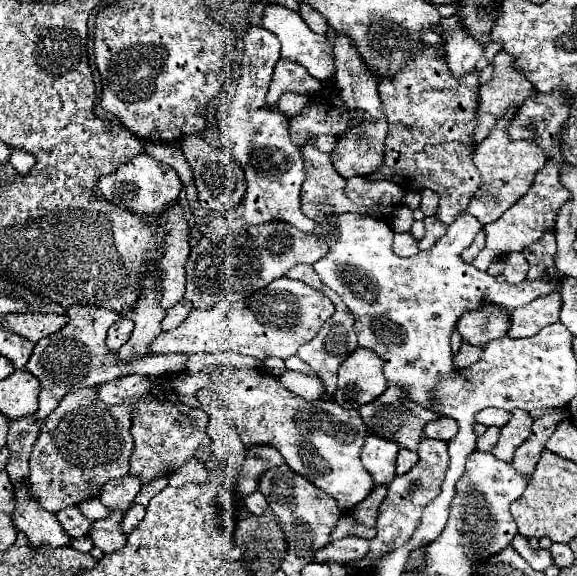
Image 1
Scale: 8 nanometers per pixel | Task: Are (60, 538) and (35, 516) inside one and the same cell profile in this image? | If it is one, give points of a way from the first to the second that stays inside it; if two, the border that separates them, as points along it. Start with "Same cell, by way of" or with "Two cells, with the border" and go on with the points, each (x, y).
Same cell, by way of (50, 525)

